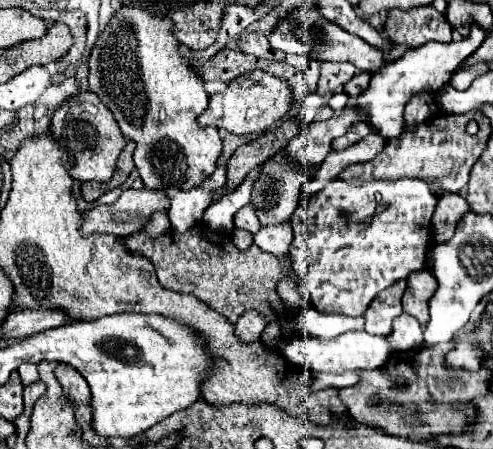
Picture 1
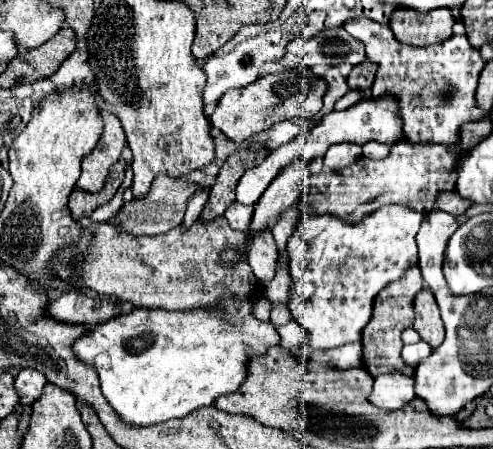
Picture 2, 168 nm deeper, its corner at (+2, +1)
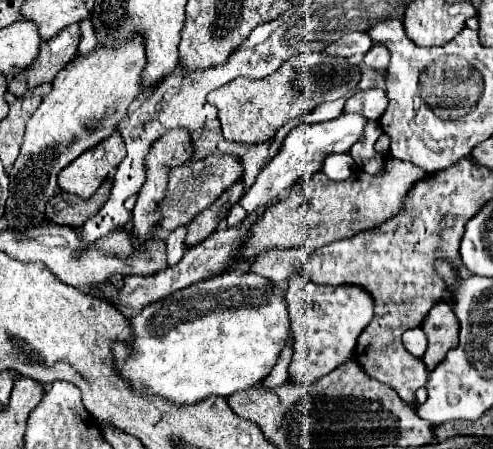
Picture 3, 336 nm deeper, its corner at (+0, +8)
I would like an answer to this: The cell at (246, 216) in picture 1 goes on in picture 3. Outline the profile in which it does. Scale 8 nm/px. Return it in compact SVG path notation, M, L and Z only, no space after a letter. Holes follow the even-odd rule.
M234 204L234 208L230 210L230 214L228 214L228 218L226 218L226 222L228 222L228 228L242 224L246 216L248 216L248 212L246 212L246 210L244 210L240 204Z

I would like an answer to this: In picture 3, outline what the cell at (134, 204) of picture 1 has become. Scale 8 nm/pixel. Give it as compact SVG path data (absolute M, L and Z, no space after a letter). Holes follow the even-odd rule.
M222 154L222 156L208 156L202 160L192 160L186 162L170 172L170 182L168 182L168 192L166 198L162 200L162 230L176 230L180 226L186 226L198 216L202 210L206 210L212 202L220 198L220 194L230 188L234 182L238 182L244 176L242 162L234 154Z

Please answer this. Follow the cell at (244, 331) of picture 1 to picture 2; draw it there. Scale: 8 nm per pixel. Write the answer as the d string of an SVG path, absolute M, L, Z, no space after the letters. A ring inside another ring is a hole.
M262 297L260 301L254 303L254 307L252 307L252 315L254 315L256 319L260 319L260 321L268 321L268 317L270 317L270 309L272 309L272 303L270 303L266 297Z

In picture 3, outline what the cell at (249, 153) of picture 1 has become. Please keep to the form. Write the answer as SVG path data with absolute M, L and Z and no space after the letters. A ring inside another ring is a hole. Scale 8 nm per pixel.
M236 182L232 188L228 188L218 202L214 202L210 208L206 208L204 212L200 212L190 224L188 224L188 234L184 240L186 248L192 248L196 244L200 244L204 238L208 238L214 230L218 230L220 222L228 216L230 208L240 200L242 194L242 182Z

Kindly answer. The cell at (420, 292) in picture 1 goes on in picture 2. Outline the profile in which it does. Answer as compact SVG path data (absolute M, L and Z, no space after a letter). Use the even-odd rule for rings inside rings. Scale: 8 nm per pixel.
M422 289L414 297L414 313L416 313L414 329L432 347L438 347L442 343L442 339L444 339L444 323L442 323L440 307L438 307L432 291Z

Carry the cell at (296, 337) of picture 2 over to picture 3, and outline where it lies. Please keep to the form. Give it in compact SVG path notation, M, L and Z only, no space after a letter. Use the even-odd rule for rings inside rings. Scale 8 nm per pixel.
M288 344L284 350L282 350L282 356L280 356L280 360L278 360L278 364L274 366L274 370L270 372L270 376L262 382L262 388L266 390L272 390L272 388L278 388L280 384L284 384L286 382L286 368L288 368L288 364L290 364L290 356L292 356L294 352L292 352L292 344Z

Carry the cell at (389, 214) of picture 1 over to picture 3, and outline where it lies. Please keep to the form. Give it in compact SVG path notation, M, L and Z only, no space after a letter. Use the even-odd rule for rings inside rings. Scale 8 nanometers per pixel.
M294 274L288 282L286 302L294 326L294 356L288 366L288 382L312 386L354 356L356 340L372 320L374 302L358 286L316 286Z

